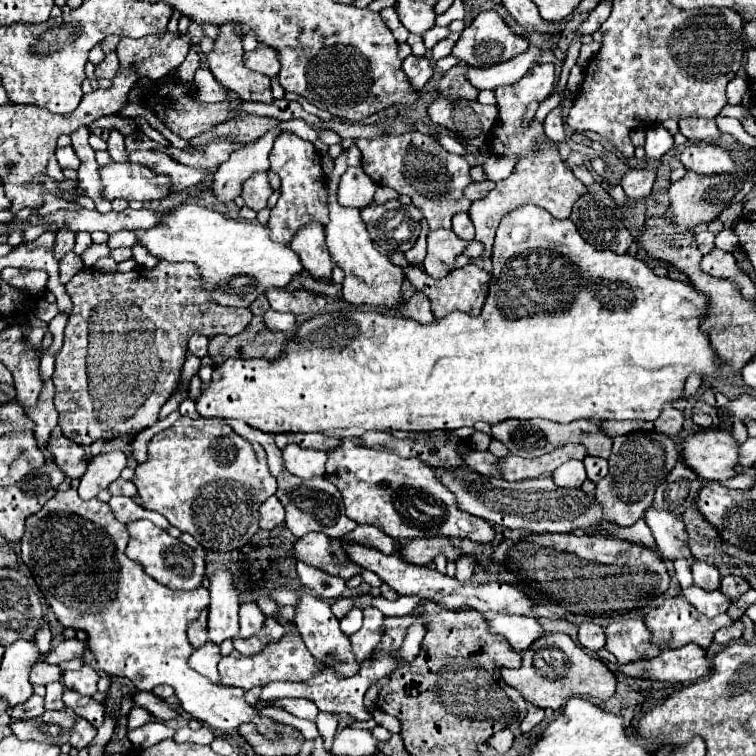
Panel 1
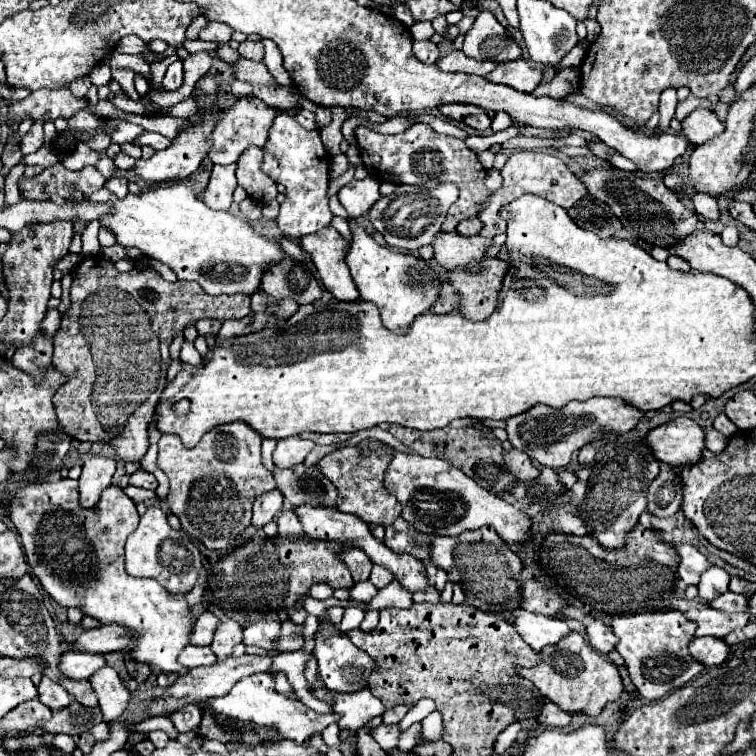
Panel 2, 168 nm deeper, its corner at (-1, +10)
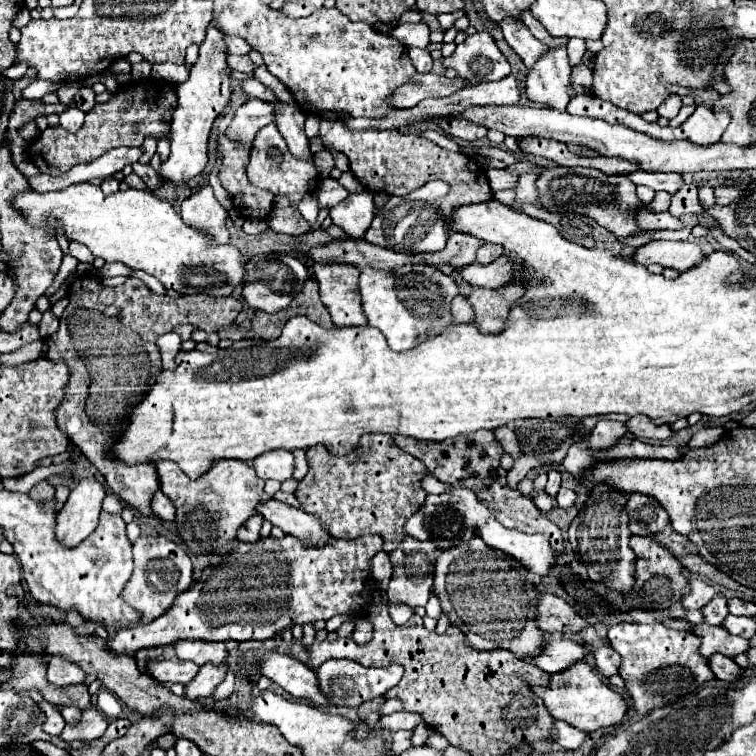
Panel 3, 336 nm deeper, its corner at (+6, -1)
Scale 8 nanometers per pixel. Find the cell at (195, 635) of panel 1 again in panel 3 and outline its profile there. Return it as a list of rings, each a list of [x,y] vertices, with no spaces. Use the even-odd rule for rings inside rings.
[[[201,639],[177,641],[175,653],[181,661],[193,661],[197,665],[221,663],[221,659],[227,659],[227,649],[225,643],[221,641],[201,641]]]

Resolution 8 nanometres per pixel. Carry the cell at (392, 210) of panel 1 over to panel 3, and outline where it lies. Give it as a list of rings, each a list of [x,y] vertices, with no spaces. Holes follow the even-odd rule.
[[[431,181],[415,191],[411,191],[405,197],[389,197],[387,203],[379,209],[375,215],[371,227],[363,235],[365,241],[405,253],[405,255],[419,255],[419,253],[437,253],[445,247],[447,243],[447,231],[445,231],[445,219],[439,211],[437,201],[443,199],[449,191],[447,183],[441,181]]]

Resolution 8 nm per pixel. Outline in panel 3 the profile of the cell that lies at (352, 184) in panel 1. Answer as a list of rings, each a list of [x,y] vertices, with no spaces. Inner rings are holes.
[[[365,189],[359,193],[351,193],[345,201],[331,207],[329,215],[335,225],[339,225],[347,235],[357,239],[369,229],[373,221],[375,215],[373,195]]]

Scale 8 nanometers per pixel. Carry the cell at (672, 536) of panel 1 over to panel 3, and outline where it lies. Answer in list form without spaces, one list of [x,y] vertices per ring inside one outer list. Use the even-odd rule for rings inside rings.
[[[693,577],[693,579],[689,579],[689,583],[687,583],[687,593],[683,595],[681,605],[683,605],[685,609],[701,609],[715,593],[717,593],[717,591],[715,591],[707,581]]]

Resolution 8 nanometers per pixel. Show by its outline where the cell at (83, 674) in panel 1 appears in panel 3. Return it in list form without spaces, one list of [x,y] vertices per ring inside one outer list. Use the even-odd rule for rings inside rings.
[[[53,655],[49,661],[49,669],[47,669],[47,679],[53,685],[77,685],[85,681],[85,671],[81,667],[77,667],[77,663],[63,659],[59,655]]]

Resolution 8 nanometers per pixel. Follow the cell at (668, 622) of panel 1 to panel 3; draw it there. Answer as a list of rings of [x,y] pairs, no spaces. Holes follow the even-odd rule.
[[[699,623],[699,625],[693,625],[691,631],[701,637],[699,653],[703,657],[713,655],[713,653],[723,653],[727,657],[735,657],[735,655],[743,653],[749,647],[747,639],[731,635],[725,627],[715,627],[715,625]]]

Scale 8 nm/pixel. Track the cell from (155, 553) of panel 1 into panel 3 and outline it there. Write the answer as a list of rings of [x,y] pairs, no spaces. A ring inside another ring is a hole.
[[[141,535],[133,543],[133,561],[135,569],[131,579],[127,581],[123,589],[123,599],[131,605],[137,607],[137,611],[143,613],[143,623],[149,623],[157,617],[161,617],[175,601],[175,597],[181,591],[187,591],[193,583],[193,565],[189,555],[173,541],[157,535]]]

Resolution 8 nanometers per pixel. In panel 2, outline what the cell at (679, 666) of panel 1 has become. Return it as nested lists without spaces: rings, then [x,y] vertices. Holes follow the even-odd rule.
[[[694,638],[690,644],[690,654],[706,666],[716,666],[728,658],[730,646],[720,638]]]

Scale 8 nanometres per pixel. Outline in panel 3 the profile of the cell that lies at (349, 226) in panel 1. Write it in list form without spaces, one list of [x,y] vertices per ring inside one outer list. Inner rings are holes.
[[[407,263],[393,271],[375,267],[361,269],[359,295],[369,325],[377,327],[385,335],[387,345],[393,351],[409,351],[419,335],[425,335],[429,329],[441,331],[441,327],[451,323],[449,303],[455,295],[459,295],[459,289],[455,281],[439,269]]]

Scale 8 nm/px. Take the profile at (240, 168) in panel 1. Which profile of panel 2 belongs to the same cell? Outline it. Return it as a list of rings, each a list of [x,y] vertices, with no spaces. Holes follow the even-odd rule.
[[[236,164],[212,168],[210,182],[200,196],[204,200],[204,204],[208,204],[212,210],[230,210],[232,192],[238,186],[236,176],[234,176],[234,168],[236,168]]]

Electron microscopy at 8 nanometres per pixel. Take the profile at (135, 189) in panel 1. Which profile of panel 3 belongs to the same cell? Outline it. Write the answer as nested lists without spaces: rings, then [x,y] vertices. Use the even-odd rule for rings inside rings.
[[[213,23],[207,27],[207,37],[201,43],[199,59],[191,67],[191,75],[185,83],[177,85],[177,107],[171,121],[171,155],[167,161],[161,163],[159,177],[167,183],[185,183],[199,175],[207,165],[207,139],[209,131],[213,127],[215,117],[223,111],[223,107],[229,103],[231,85],[229,85],[229,67],[225,63],[225,43],[223,33],[213,27]]]

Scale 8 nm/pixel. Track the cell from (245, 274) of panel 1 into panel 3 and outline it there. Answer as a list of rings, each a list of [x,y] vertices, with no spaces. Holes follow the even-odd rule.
[[[81,183],[81,185],[71,185],[65,191],[59,193],[37,193],[29,191],[23,193],[13,201],[13,205],[19,207],[19,211],[33,223],[33,225],[45,225],[45,219],[49,219],[49,231],[55,233],[57,221],[63,223],[65,235],[71,241],[79,241],[91,249],[95,257],[103,257],[107,263],[125,263],[131,269],[143,269],[149,275],[157,277],[165,289],[173,289],[181,295],[193,295],[193,293],[207,293],[213,297],[225,297],[235,291],[237,285],[245,281],[245,257],[243,253],[231,245],[215,245],[213,235],[207,235],[201,229],[195,229],[187,225],[179,211],[173,207],[173,203],[155,197],[149,191],[117,191],[113,195],[105,195],[99,185],[91,183]]]

